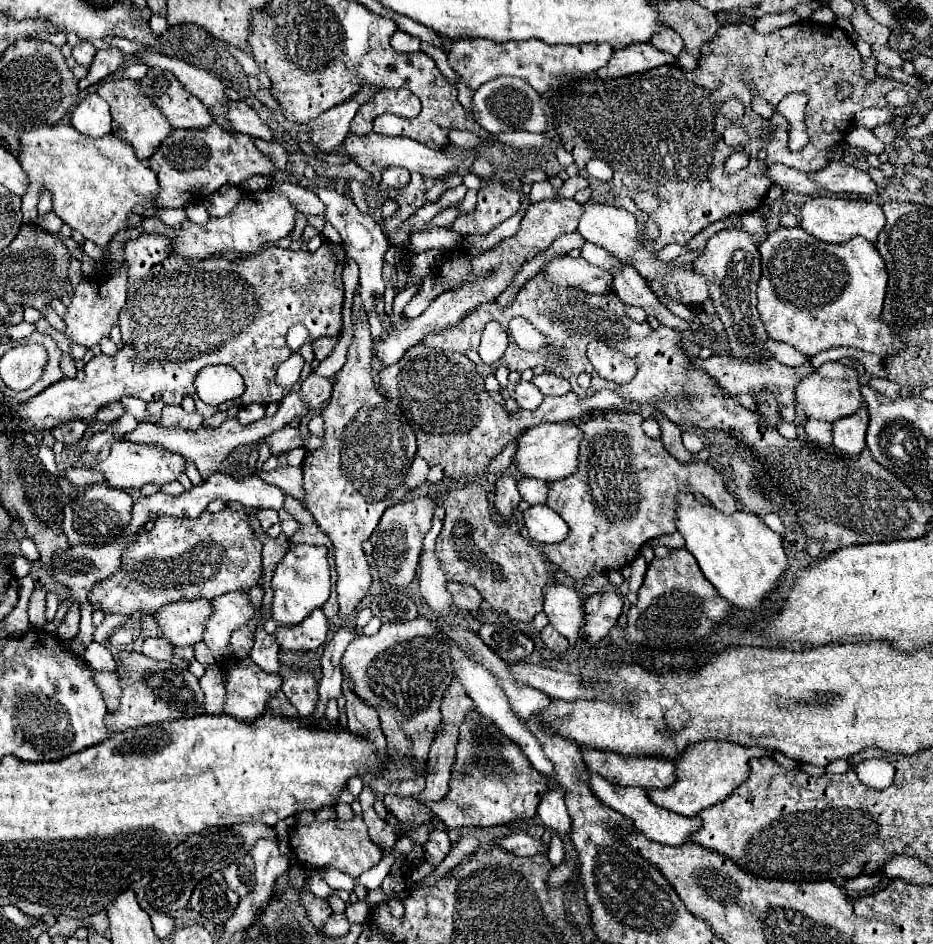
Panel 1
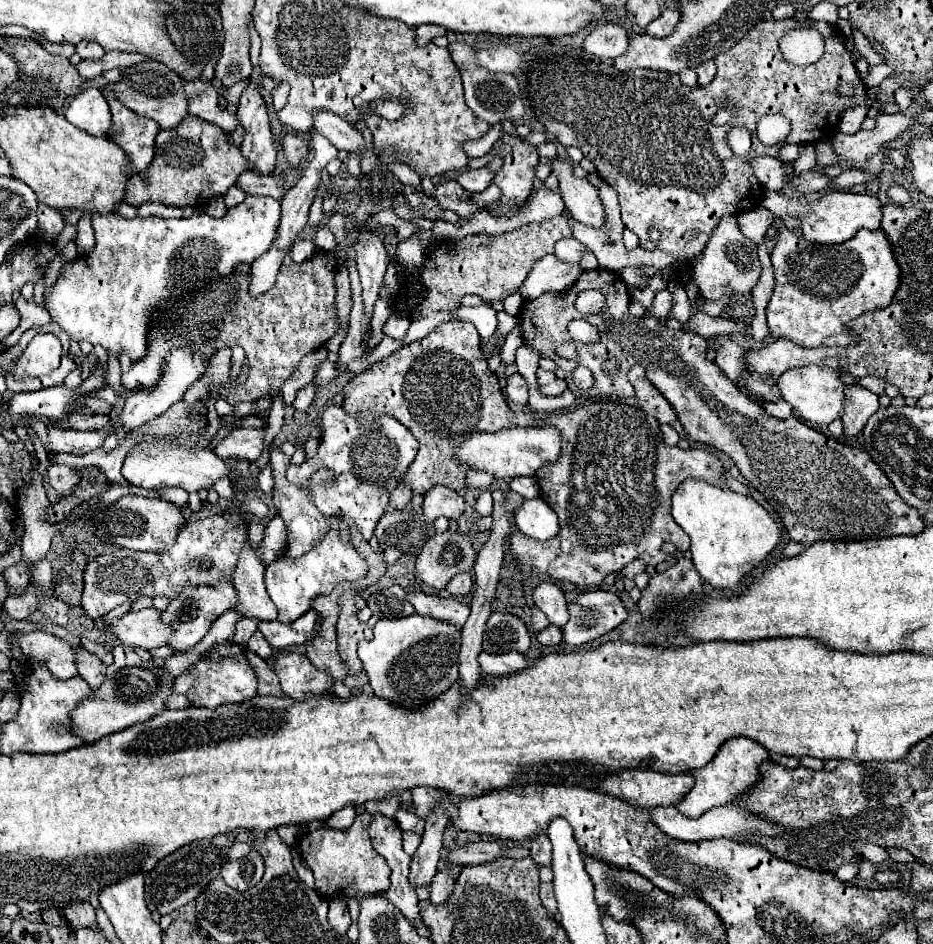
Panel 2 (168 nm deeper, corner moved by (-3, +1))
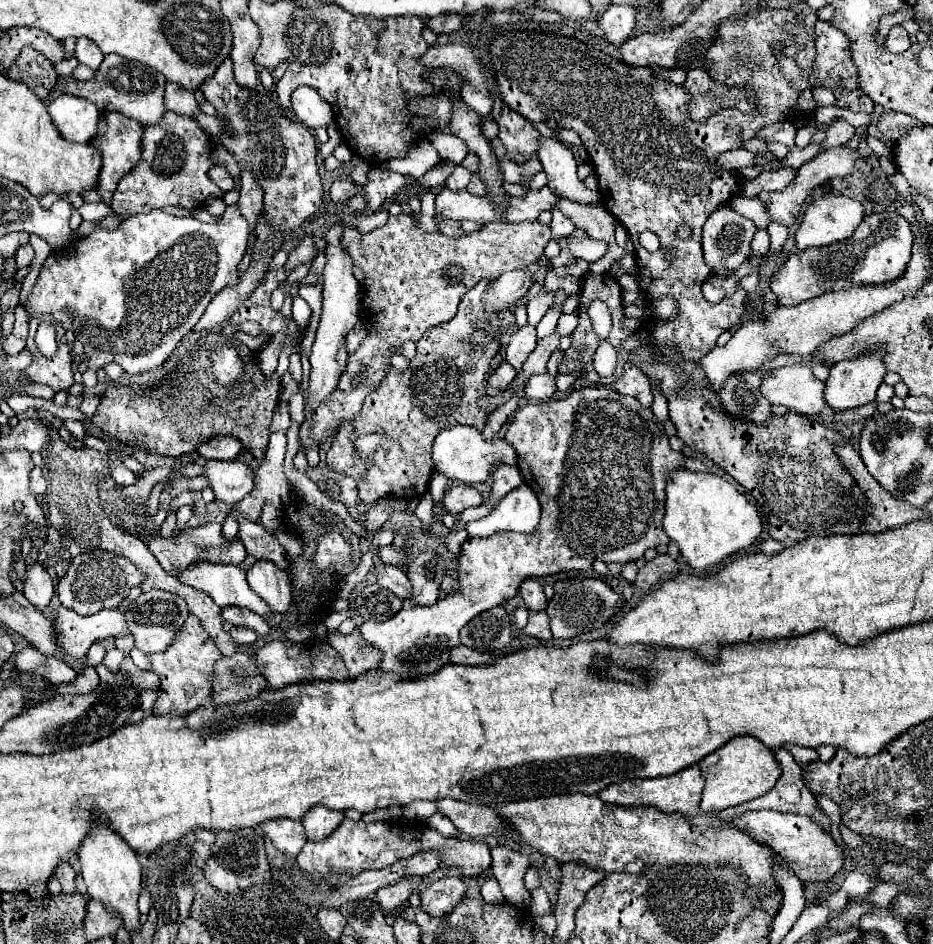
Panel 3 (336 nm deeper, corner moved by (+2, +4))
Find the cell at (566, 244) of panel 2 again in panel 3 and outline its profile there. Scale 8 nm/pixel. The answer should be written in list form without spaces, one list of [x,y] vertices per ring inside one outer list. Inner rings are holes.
[[[569,238],[569,250],[575,258],[583,258],[587,262],[597,262],[599,258],[603,258],[607,254],[609,244],[593,240],[593,238],[585,238],[581,242],[575,242]]]

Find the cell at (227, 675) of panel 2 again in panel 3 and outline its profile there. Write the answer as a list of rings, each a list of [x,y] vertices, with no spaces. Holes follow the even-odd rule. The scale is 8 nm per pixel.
[[[189,614],[183,628],[175,634],[171,646],[165,652],[149,656],[149,662],[151,662],[149,670],[159,674],[159,690],[157,690],[157,700],[153,702],[153,714],[183,716],[195,710],[197,706],[207,704],[211,696],[213,664],[219,658],[221,658],[221,652],[215,646],[215,642],[207,636],[201,622],[193,614]]]

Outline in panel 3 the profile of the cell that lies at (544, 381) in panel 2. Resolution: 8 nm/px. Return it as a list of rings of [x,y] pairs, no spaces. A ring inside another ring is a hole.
[[[549,372],[531,376],[525,384],[525,394],[527,398],[535,398],[539,402],[549,400],[555,394],[555,376],[551,376]]]

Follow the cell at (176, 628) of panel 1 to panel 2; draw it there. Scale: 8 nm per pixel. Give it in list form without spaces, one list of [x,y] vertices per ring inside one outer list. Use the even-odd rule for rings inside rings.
[[[140,609],[136,613],[126,613],[122,619],[110,623],[112,633],[130,647],[156,649],[168,645],[172,627],[162,623],[162,613],[158,609]]]

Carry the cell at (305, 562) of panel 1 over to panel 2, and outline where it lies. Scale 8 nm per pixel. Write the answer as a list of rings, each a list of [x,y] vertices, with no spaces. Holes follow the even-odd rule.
[[[336,523],[330,527],[326,537],[308,553],[304,553],[298,559],[280,557],[274,563],[266,567],[266,589],[274,605],[278,607],[278,621],[280,623],[292,623],[306,611],[310,611],[310,603],[318,595],[330,595],[332,589],[342,581],[358,581],[366,575],[366,561],[360,557],[360,553],[348,543],[348,529],[346,523]]]

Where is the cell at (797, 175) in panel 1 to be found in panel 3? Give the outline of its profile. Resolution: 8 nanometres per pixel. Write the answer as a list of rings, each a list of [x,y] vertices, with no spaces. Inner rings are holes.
[[[745,148],[729,150],[729,152],[723,152],[723,156],[719,156],[719,166],[721,168],[739,170],[743,166],[753,166],[753,164],[755,164],[755,154],[747,152]]]

